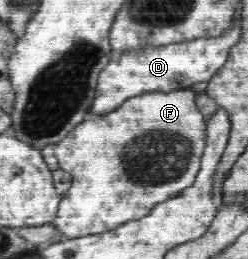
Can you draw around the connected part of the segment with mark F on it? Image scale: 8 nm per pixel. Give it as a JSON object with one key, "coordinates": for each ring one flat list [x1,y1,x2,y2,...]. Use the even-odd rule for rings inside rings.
{"coordinates":[[190,88,164,93,144,92,128,98,115,110,104,115,87,115,55,146,59,168,73,177,71,188,62,196,57,218,51,223,60,230,64,240,101,234,121,227,121,224,148,216,153,206,173,199,193,186,206,145,205,116,195,105,195,93]]}

